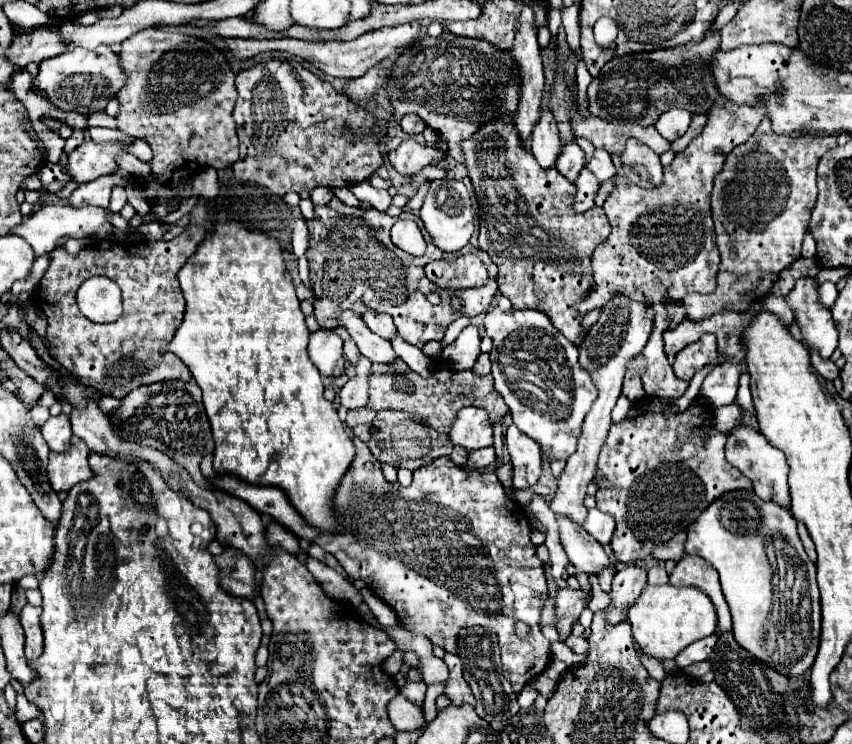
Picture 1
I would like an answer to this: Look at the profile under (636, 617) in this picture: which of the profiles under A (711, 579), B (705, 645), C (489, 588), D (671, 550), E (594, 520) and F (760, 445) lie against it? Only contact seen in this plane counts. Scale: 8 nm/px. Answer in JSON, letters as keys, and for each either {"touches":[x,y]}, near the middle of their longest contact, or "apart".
{"A":{"touches":[708,597]},"B":{"touches":[694,641]},"C":"apart","D":"apart","E":"apart","F":"apart"}

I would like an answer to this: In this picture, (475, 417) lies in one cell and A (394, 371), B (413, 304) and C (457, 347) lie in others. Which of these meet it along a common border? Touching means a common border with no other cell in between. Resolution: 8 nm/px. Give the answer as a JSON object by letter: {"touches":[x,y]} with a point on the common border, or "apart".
{"A":{"touches":[471,406]},"B":"apart","C":"apart"}

